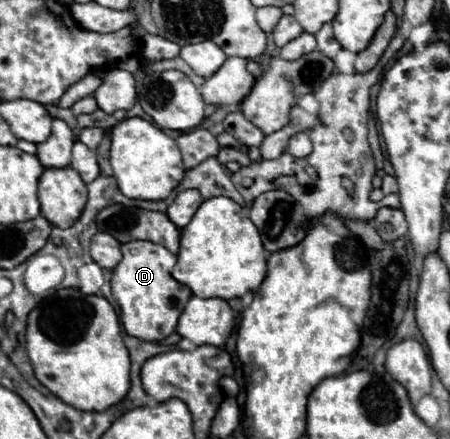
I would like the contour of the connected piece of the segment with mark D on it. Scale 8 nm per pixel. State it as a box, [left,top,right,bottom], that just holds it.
[111,241,191,341]

